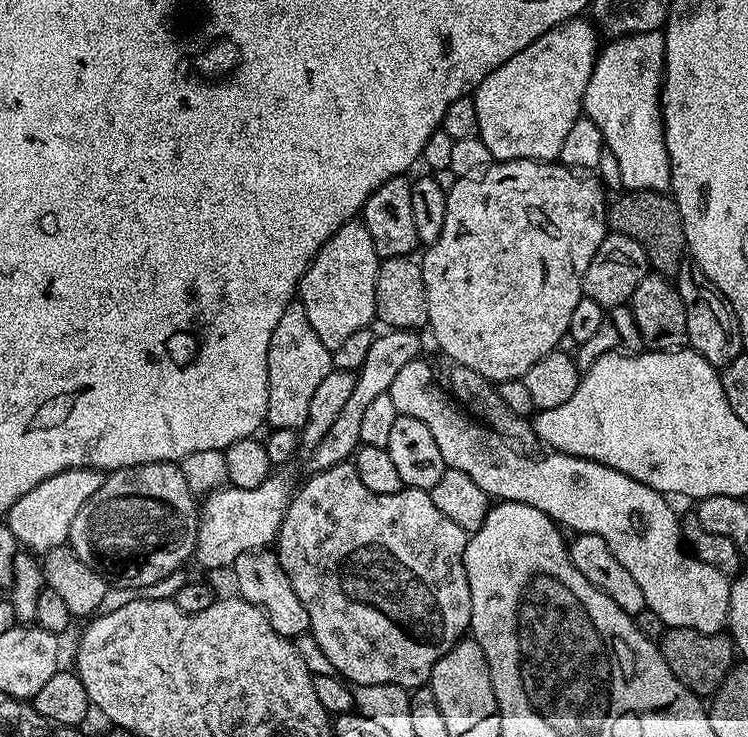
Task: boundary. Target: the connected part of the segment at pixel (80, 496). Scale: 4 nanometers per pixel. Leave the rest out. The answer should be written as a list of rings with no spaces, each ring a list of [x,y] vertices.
[[[71,468],[46,478],[46,482],[38,482],[34,490],[22,494],[22,498],[10,506],[6,517],[7,526],[14,534],[17,545],[33,554],[65,547],[68,544],[70,526],[74,526],[74,517],[98,491],[98,486],[102,486],[104,478],[105,473],[95,468]]]

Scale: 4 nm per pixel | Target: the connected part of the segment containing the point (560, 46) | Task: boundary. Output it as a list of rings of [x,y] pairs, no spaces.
[[[577,18],[562,22],[546,30],[546,34],[534,38],[526,50],[518,50],[514,58],[502,62],[498,70],[494,70],[476,87],[474,99],[478,110],[478,135],[482,142],[486,142],[486,150],[490,150],[493,161],[552,162],[559,157],[566,134],[570,134],[574,122],[582,116],[586,82],[590,82],[598,55],[596,36],[598,29],[591,19]]]

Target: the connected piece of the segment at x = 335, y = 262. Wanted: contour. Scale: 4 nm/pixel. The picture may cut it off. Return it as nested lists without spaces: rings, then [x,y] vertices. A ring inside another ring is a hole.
[[[360,218],[345,222],[318,250],[300,277],[298,302],[306,310],[306,318],[310,318],[310,326],[314,326],[318,338],[322,338],[322,346],[329,350],[342,346],[346,338],[376,320],[374,286],[381,259],[374,238],[370,238],[370,230],[366,230]]]

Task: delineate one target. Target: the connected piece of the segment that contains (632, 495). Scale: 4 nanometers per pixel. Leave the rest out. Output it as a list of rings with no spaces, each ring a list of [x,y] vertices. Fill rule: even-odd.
[[[417,358],[406,362],[406,366],[398,370],[394,382],[390,382],[388,396],[394,402],[399,415],[418,418],[418,422],[424,423],[430,429],[447,467],[462,470],[462,474],[474,478],[474,482],[478,482],[478,486],[482,486],[482,490],[490,498],[500,502],[517,500],[534,506],[542,510],[542,514],[555,520],[561,529],[573,528],[573,533],[576,534],[598,534],[608,543],[614,558],[618,558],[618,562],[622,562],[622,566],[630,570],[634,582],[638,582],[638,587],[642,589],[644,606],[654,610],[654,614],[658,614],[658,618],[662,618],[668,628],[693,628],[711,636],[715,632],[725,631],[732,589],[729,577],[723,576],[718,570],[714,570],[714,566],[704,564],[686,551],[682,543],[681,521],[676,521],[676,512],[668,505],[669,497],[665,493],[654,490],[610,466],[586,458],[567,456],[565,452],[552,452],[541,460],[532,460],[536,458],[510,450],[510,446],[506,446],[499,436],[457,407],[451,395],[441,385],[440,388],[436,385],[436,376],[432,373],[431,366],[424,358]]]

